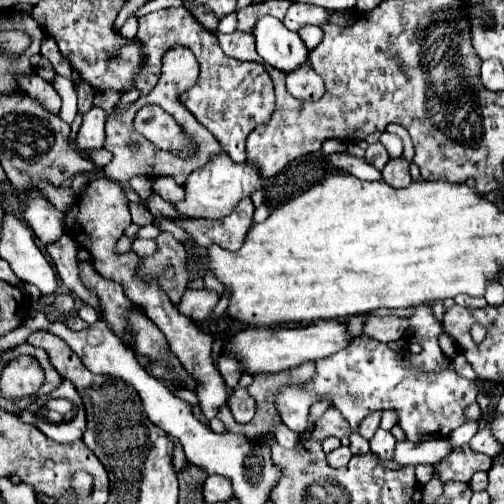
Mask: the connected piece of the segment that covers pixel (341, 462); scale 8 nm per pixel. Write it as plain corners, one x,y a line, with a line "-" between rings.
338,447
336,451
326,455
330,467
344,467
350,461
350,457
352,457
352,451
348,447

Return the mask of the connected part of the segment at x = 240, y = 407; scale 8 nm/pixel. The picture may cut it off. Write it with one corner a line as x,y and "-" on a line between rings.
236,387
236,391
230,395
228,407
238,423
248,423
256,413
256,401
242,387

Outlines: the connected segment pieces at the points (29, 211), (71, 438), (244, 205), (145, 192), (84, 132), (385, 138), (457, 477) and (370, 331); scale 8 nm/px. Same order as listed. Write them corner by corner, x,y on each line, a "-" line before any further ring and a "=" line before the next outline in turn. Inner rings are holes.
38,193
26,197
22,217
44,245
54,243
64,233
64,213
=
64,379
50,395
36,399
26,411
20,413
20,417
38,427
46,437
64,445
82,439
86,431
86,409
82,397
76,391
74,383
68,379
-
50,399
68,399
72,403
72,409
66,415
60,415
48,409
=
242,199
234,211
218,221
212,219
174,219
190,237
194,243
202,247
210,247
212,243
224,247
224,249
240,249
240,243
244,241
244,235
248,233
248,227
252,225
254,205
252,199
=
134,175
134,177
128,181
128,185
130,185
142,199
146,199
146,197
152,193
152,181
150,181
150,177
146,177
146,175
=
92,107
80,125
76,145
84,157
88,157
88,149
102,149
104,147
104,123
106,123
106,113
100,107
=
382,133
380,143
386,147
386,151
388,151
390,157
400,157
400,155
402,155
402,141
400,141
396,135
=
468,445
452,451
448,459
440,463
440,479
442,481
464,481
470,483
470,477
476,471
487,472
492,466
492,459
482,453
474,453
=
370,315
364,323
364,329
362,333
366,337
372,337
376,341
382,341
382,343
390,343
390,341
398,341
402,339
404,331
406,331
406,319
400,319
400,317
376,317
376,315

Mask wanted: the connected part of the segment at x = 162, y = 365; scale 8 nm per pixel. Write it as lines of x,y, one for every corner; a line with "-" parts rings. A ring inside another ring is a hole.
78,261
78,269
80,269
80,281
84,283
84,287
92,293
96,293
98,297
98,303
100,303
100,313
102,313
102,319
106,321
108,329
122,339
124,345
128,345
138,357
148,357
148,363
146,363
146,371
160,379
162,383
166,383
168,387
180,391
180,389
188,389
188,391
198,391
198,383
196,379
182,367
182,363
178,361
178,357
170,351
170,345
164,337
164,333
156,327
156,323
152,319
148,319
146,313
142,311
136,311
136,305
124,295
124,285
122,283
116,283
114,279
106,279
102,277
94,265
90,261

